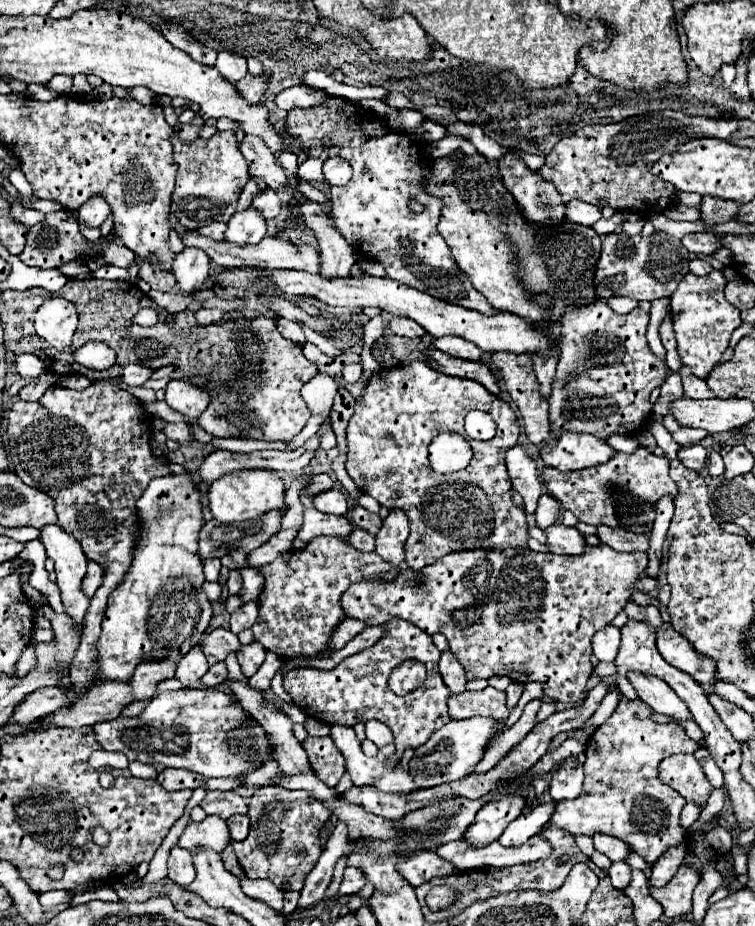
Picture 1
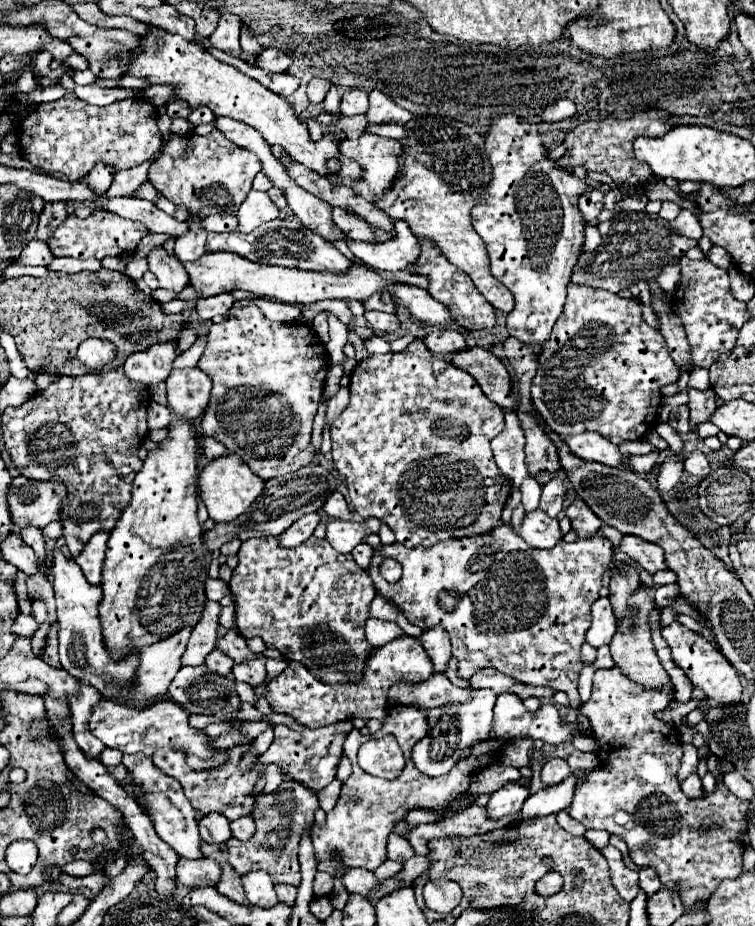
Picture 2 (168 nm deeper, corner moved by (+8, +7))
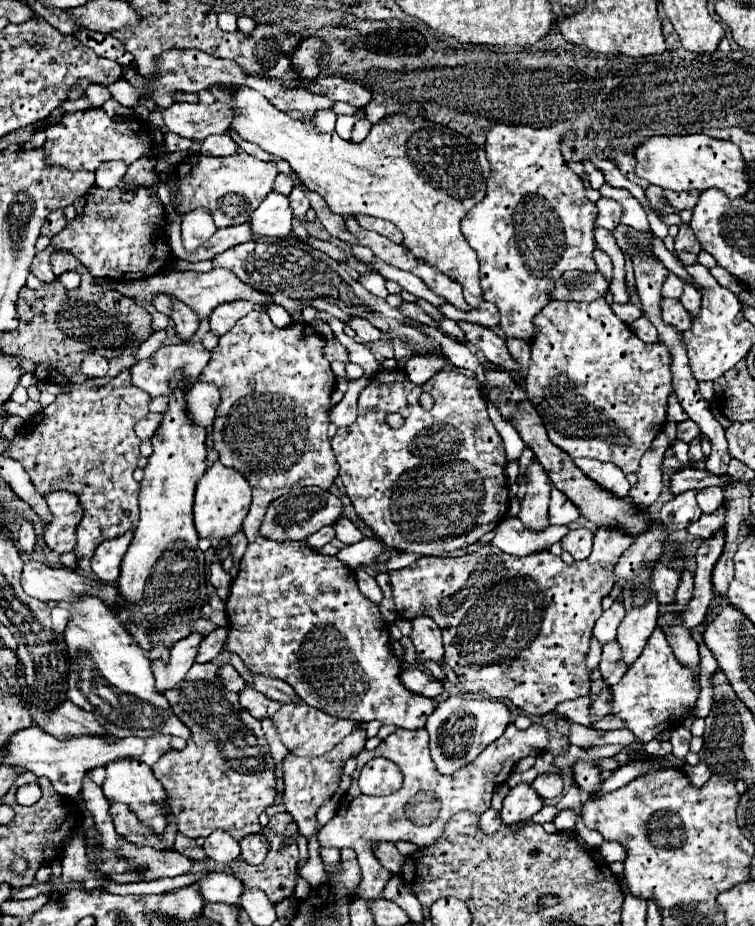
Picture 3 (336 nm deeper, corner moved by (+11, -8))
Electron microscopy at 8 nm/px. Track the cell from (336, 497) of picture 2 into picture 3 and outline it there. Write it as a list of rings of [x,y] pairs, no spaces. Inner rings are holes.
[[[346,517],[338,519],[338,521],[334,523],[334,527],[336,527],[336,537],[338,537],[342,543],[346,543],[346,545],[352,545],[352,543],[358,543],[360,539],[364,539],[362,531],[360,531],[350,519],[346,519]]]

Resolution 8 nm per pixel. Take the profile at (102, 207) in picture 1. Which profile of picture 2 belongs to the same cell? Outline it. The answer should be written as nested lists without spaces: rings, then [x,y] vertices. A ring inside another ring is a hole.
[[[95,164],[93,170],[87,174],[87,186],[93,192],[99,192],[99,196],[107,192],[111,182],[113,182],[113,170],[107,164]]]

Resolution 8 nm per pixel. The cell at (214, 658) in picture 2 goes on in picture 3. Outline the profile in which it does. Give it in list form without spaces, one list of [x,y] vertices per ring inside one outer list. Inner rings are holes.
[[[232,665],[220,667],[220,679],[222,679],[222,683],[224,683],[230,691],[236,691],[236,693],[246,687],[244,679],[238,675],[238,671],[236,671]]]

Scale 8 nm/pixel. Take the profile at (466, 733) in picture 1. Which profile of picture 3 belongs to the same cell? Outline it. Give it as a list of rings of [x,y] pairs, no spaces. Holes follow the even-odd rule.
[[[452,695],[446,701],[438,703],[436,711],[428,717],[426,723],[426,731],[430,733],[430,751],[438,771],[450,775],[474,761],[486,745],[490,745],[504,733],[510,721],[512,711],[502,701],[490,701],[470,695]]]

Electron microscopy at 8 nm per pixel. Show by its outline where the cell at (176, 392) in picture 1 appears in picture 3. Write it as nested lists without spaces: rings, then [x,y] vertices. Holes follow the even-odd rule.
[[[196,381],[188,393],[186,393],[186,403],[188,403],[188,413],[192,415],[192,421],[202,427],[212,427],[216,407],[220,405],[220,391],[212,383],[202,383]]]

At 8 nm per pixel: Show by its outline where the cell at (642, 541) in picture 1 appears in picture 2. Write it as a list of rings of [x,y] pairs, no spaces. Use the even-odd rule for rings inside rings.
[[[623,536],[619,544],[621,552],[637,560],[649,574],[655,574],[657,570],[665,570],[665,558],[663,558],[663,548],[651,542],[639,540],[639,536]]]

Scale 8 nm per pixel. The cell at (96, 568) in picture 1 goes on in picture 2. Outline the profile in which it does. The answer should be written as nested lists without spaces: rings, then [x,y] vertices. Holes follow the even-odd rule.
[[[97,532],[83,548],[81,556],[75,558],[77,564],[83,570],[83,576],[89,580],[89,584],[99,586],[101,584],[101,572],[103,572],[103,560],[107,552],[107,540],[109,532]]]

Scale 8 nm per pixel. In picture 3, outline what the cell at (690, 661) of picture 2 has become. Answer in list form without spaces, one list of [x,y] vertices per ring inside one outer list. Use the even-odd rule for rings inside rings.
[[[664,611],[660,613],[660,619],[658,619],[658,625],[664,627],[664,633],[672,645],[672,649],[676,651],[676,657],[682,665],[698,671],[698,665],[700,665],[700,657],[698,657],[698,643],[692,639],[692,631],[682,627],[682,625],[676,625],[676,615],[674,611]]]

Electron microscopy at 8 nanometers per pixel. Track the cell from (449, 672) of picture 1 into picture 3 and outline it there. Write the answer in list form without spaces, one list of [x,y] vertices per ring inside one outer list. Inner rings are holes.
[[[416,615],[412,625],[414,625],[414,631],[412,631],[410,639],[416,645],[418,659],[422,659],[422,661],[432,659],[436,663],[442,663],[442,657],[444,657],[442,635],[440,635],[440,629],[436,627],[434,619],[428,615]]]

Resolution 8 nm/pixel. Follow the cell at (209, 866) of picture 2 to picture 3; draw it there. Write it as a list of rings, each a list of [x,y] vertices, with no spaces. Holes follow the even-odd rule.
[[[208,873],[200,881],[200,891],[206,903],[238,903],[240,895],[246,891],[238,877],[226,873]]]

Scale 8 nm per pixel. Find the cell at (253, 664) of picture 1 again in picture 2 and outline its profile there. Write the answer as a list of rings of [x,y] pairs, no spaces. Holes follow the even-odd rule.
[[[257,656],[255,660],[247,660],[247,664],[235,664],[233,676],[251,686],[257,686],[265,680],[265,658]]]

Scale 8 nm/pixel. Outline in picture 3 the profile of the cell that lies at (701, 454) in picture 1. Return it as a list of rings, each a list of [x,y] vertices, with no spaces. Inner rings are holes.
[[[706,487],[696,495],[696,501],[702,509],[702,513],[712,513],[720,503],[724,503],[724,491],[720,487]]]

